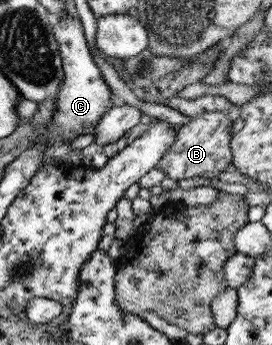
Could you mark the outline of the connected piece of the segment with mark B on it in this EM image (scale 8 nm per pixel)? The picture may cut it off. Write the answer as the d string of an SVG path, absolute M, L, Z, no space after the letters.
M217 111L199 113L197 116L186 116L187 122L179 125L173 145L167 149L167 153L159 158L154 169L161 170L169 179L187 180L193 177L215 179L232 162L230 151L229 128L231 119L227 114Z

